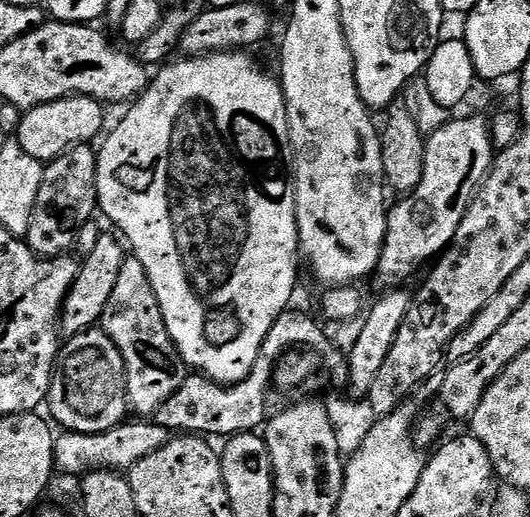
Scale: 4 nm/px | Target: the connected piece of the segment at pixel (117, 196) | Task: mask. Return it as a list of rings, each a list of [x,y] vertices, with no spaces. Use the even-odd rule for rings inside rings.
[[[226,51],[224,53],[207,53],[200,57],[185,57],[181,61],[170,60],[168,63],[162,64],[160,68],[152,74],[151,80],[145,87],[144,93],[140,94],[128,106],[129,109],[125,113],[125,118],[114,127],[113,130],[108,130],[107,136],[100,142],[97,154],[97,203],[100,212],[105,212],[105,217],[118,229],[116,232],[127,242],[128,248],[131,250],[132,256],[139,259],[139,263],[143,263],[143,271],[147,271],[147,279],[151,279],[151,287],[155,291],[155,299],[159,299],[159,311],[163,311],[163,323],[167,325],[167,331],[171,335],[173,345],[177,349],[177,356],[186,366],[190,365],[190,370],[202,374],[212,381],[216,381],[218,385],[231,386],[237,382],[241,382],[245,377],[252,372],[256,365],[257,356],[260,353],[260,348],[263,347],[264,340],[267,339],[268,332],[271,331],[272,325],[279,319],[282,312],[289,309],[289,300],[291,299],[292,289],[298,285],[299,277],[297,277],[297,261],[299,265],[299,246],[297,244],[297,216],[295,215],[295,199],[293,198],[293,182],[291,180],[291,158],[289,156],[289,128],[287,127],[287,111],[285,110],[285,96],[281,90],[281,82],[276,76],[273,77],[269,73],[264,73],[255,62],[249,58],[250,54],[245,51]]]

